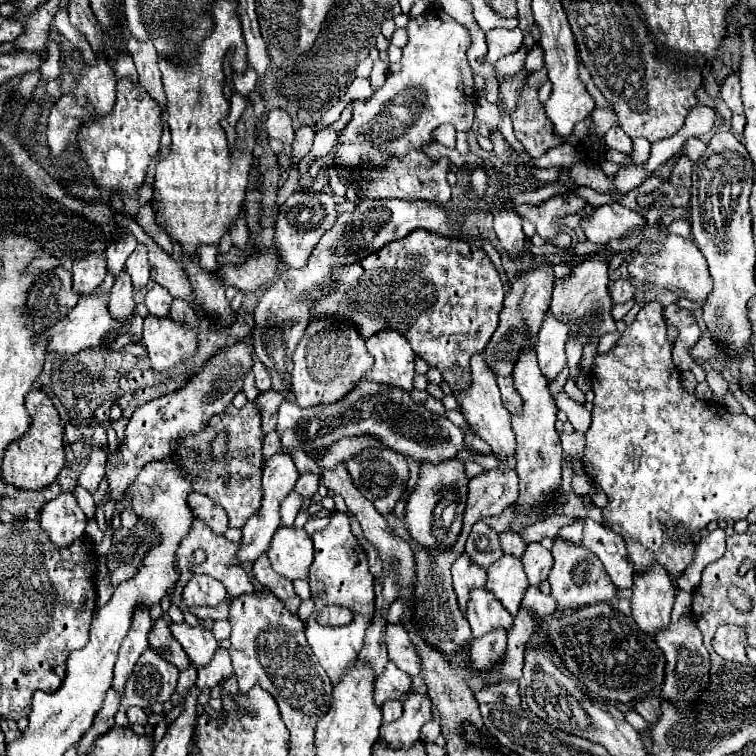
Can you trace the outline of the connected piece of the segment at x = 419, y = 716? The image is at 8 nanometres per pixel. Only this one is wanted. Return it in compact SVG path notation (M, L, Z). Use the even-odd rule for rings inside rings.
M412 690L404 698L404 714L394 724L384 724L380 736L392 748L404 748L420 738L420 728L432 720L432 702L428 694Z

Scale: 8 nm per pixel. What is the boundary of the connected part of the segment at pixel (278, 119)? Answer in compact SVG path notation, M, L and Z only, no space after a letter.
M274 108L268 112L268 118L266 118L266 124L264 124L264 130L270 138L274 140L280 140L282 144L290 146L294 142L294 128L292 128L292 118L288 116L288 112L280 110L280 108Z

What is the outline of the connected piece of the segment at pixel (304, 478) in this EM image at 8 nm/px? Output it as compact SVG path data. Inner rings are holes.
M310 472L302 474L302 476L298 478L294 490L296 490L298 494L302 494L304 500L312 498L312 496L318 492L318 476L316 476L316 474L310 474Z

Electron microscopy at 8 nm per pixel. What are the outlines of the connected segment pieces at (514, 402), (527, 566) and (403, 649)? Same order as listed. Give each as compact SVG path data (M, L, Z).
M496 376L498 388L500 388L500 396L502 396L502 404L506 410L510 412L520 412L522 410L522 400L516 394L516 390L512 388L512 378L506 376Z
M528 544L526 554L522 556L522 564L530 584L534 588L540 588L542 580L548 578L548 572L552 568L552 552L540 544Z
M388 624L386 630L386 646L388 646L388 654L390 654L390 660L404 672L408 672L410 676L418 676L420 674L420 668L422 668L422 662L420 662L420 656L414 648L414 644L410 642L410 636L408 632L402 628L402 626L396 626L396 624Z

